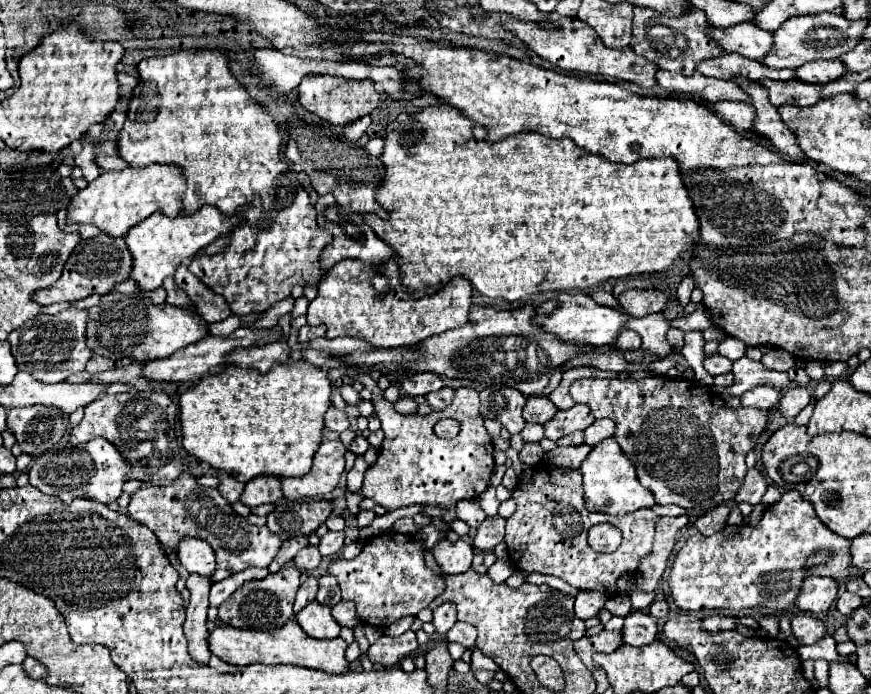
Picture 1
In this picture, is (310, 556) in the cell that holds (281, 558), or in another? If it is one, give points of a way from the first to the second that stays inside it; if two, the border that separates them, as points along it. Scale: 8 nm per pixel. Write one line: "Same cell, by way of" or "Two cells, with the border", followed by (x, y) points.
Two cells, with the border (292, 564), (294, 557), (305, 546), (309, 545)

